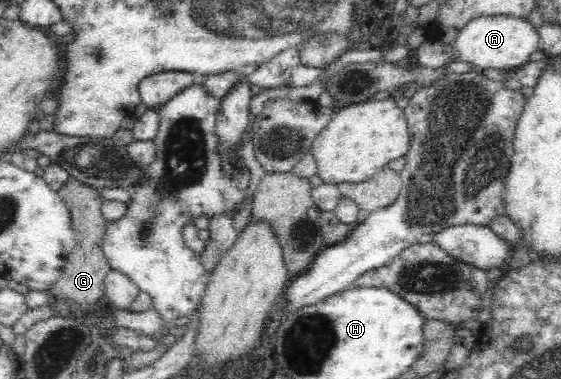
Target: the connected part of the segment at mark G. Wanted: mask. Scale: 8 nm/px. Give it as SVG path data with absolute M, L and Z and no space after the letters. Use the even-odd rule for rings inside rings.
M70 176L62 188L56 191L70 209L73 229L77 240L75 248L67 258L63 273L48 289L48 292L52 296L52 300L55 299L57 301L62 300L62 298L68 298L70 302L76 302L78 308L89 310L93 302L101 300L101 302L106 303L104 278L106 278L106 274L111 269L108 259L104 255L104 251L102 251L105 230L109 223L101 213L102 203L106 199L100 194L100 188L93 188L88 184L79 182L72 176Z

